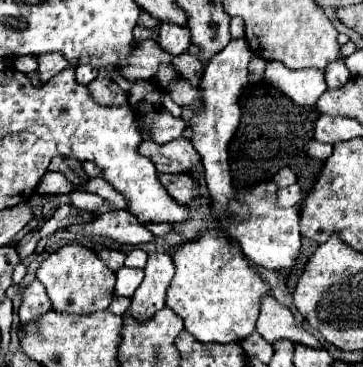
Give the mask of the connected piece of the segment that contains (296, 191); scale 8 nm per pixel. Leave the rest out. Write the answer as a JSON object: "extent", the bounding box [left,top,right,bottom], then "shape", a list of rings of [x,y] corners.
{"extent":[275,183,301,207],"shape":[[[295,183],[291,187],[285,187],[285,189],[279,189],[275,193],[275,203],[279,207],[291,207],[291,205],[297,205],[301,199],[301,187]]]}

